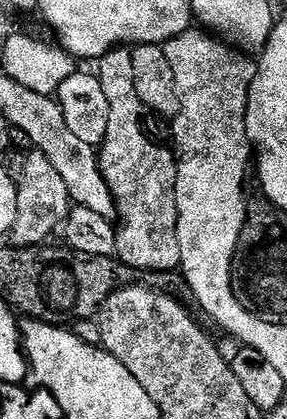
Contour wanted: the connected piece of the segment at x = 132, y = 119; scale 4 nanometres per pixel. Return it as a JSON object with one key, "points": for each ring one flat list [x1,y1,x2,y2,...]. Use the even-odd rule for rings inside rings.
{"points":[[111,50,98,59,97,77,109,100,109,132,98,147,99,168,118,210,115,254,125,266,144,272,180,269,181,244,177,244,175,155,147,139,139,113,145,110,133,80,131,50]]}

